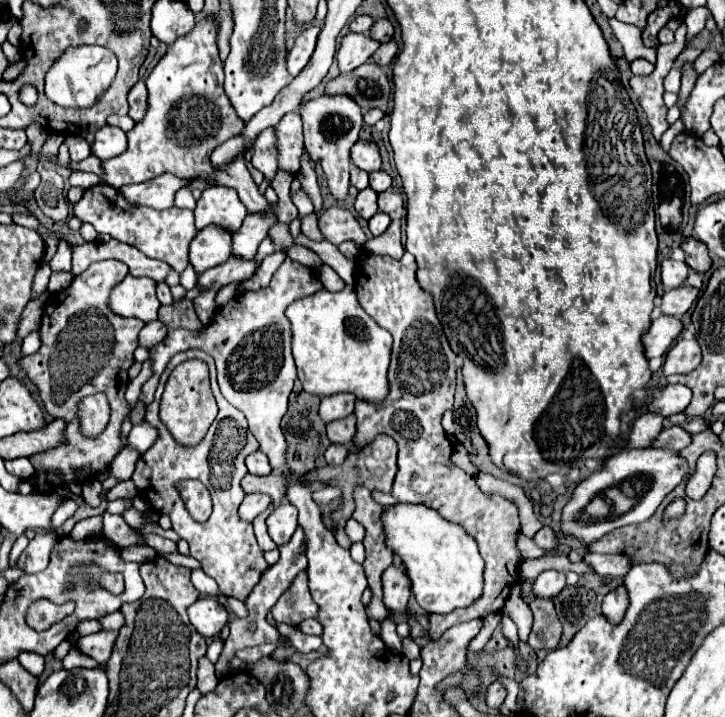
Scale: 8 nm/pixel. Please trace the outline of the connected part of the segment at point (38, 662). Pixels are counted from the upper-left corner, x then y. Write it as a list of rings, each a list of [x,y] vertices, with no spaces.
[[[22,652],[22,654],[18,656],[18,662],[20,662],[22,668],[28,670],[30,674],[34,674],[34,676],[40,676],[40,674],[42,674],[42,656],[32,654],[32,652]]]

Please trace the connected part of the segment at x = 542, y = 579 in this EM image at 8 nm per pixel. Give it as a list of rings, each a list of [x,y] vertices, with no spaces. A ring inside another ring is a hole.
[[[546,570],[534,580],[536,598],[554,598],[566,586],[566,574],[558,570]]]

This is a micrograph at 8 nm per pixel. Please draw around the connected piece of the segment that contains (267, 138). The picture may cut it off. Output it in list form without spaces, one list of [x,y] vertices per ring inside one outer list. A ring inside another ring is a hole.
[[[274,128],[264,130],[264,132],[258,136],[256,146],[254,146],[254,152],[252,152],[252,166],[262,172],[265,179],[268,179],[269,182],[272,181],[278,169],[274,142],[276,142]]]

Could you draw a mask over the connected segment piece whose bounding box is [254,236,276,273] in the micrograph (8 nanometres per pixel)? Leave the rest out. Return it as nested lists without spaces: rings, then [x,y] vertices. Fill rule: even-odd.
[[[266,237],[261,244],[259,245],[259,248],[257,250],[257,253],[254,257],[254,260],[257,264],[257,268],[255,270],[256,271],[259,269],[261,262],[263,261],[263,259],[268,255],[268,254],[272,254],[276,251],[276,247],[274,246],[274,243],[272,242],[272,240],[270,240],[270,237]]]

